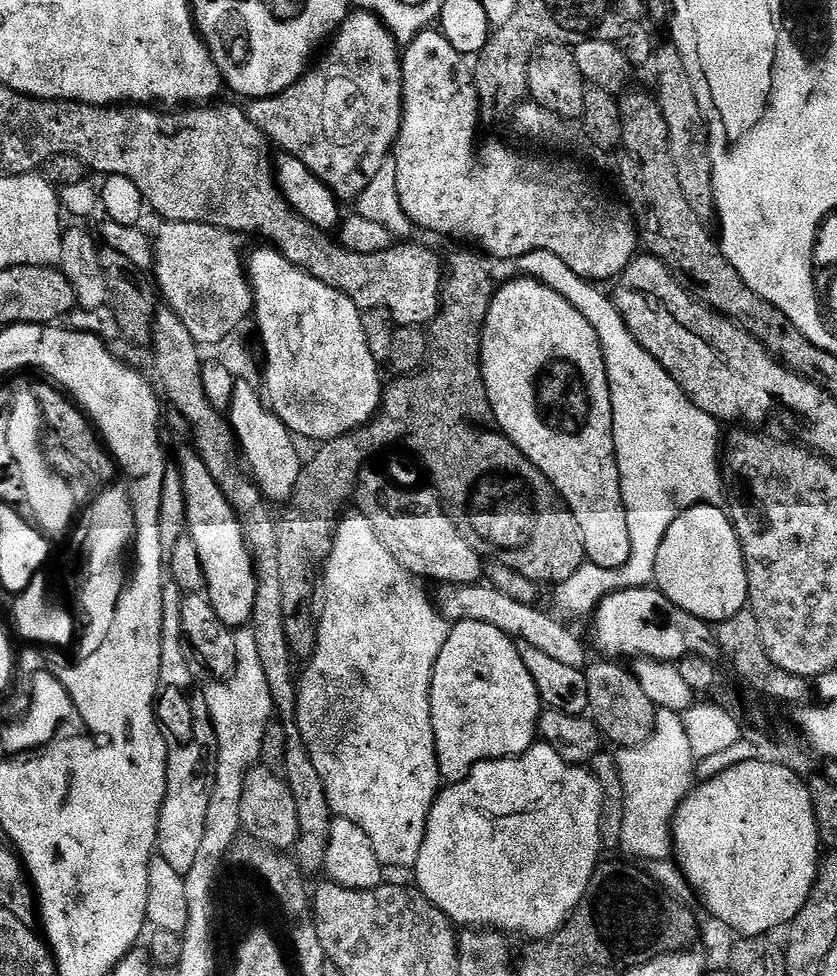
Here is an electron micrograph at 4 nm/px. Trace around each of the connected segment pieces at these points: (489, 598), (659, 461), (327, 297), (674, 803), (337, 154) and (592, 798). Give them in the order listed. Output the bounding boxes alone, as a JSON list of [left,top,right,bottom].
[[438,582,590,669],[498,252,726,616],[246,246,384,442],[616,708,698,861],[246,10,404,202],[414,742,604,938]]

